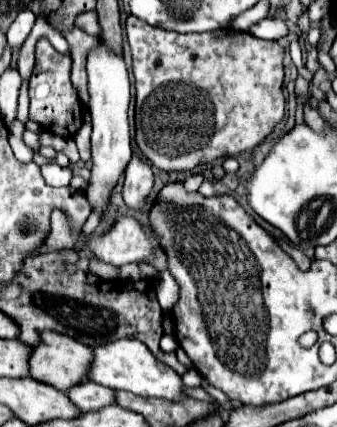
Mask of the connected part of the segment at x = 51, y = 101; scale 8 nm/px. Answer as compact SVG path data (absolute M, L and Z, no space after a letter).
M40 38L36 44L36 66L30 78L30 120L40 124L44 130L50 130L52 134L60 138L74 138L74 134L80 130L84 118L82 118L82 102L70 82L70 66L72 58L58 54L48 38Z

